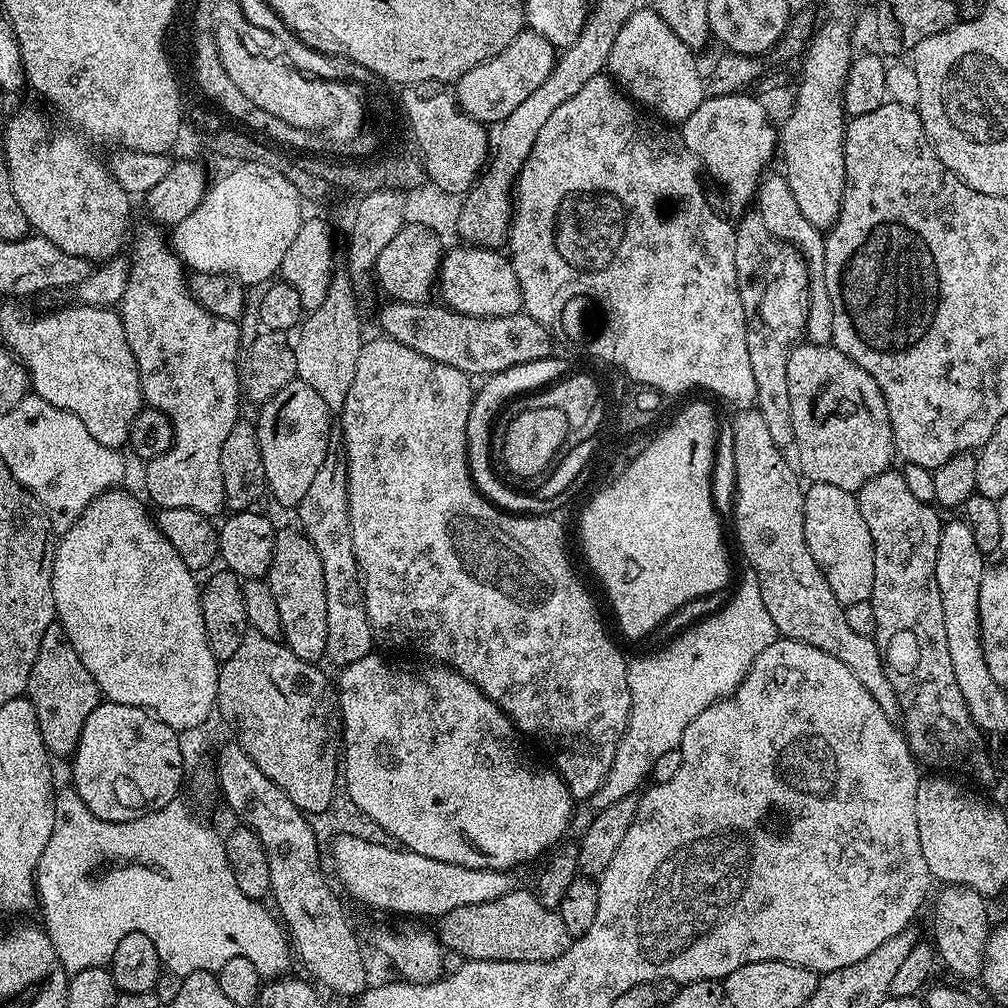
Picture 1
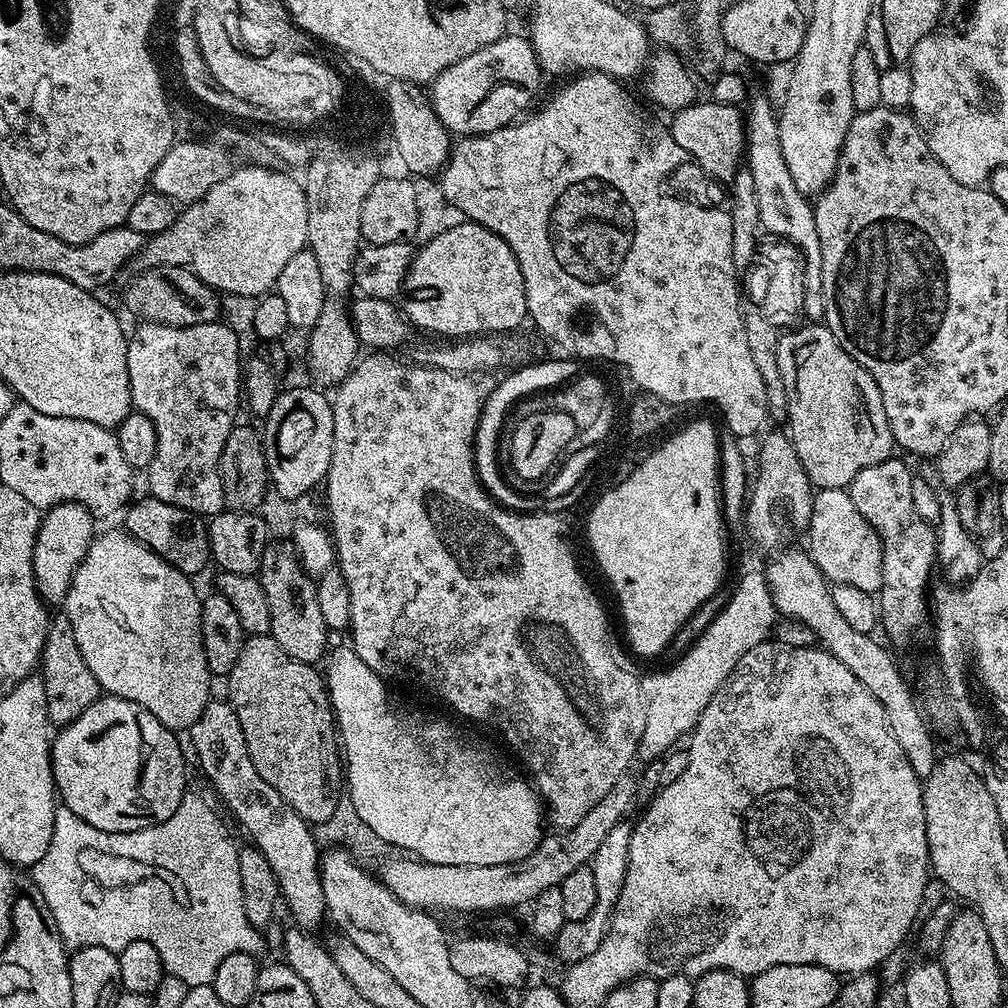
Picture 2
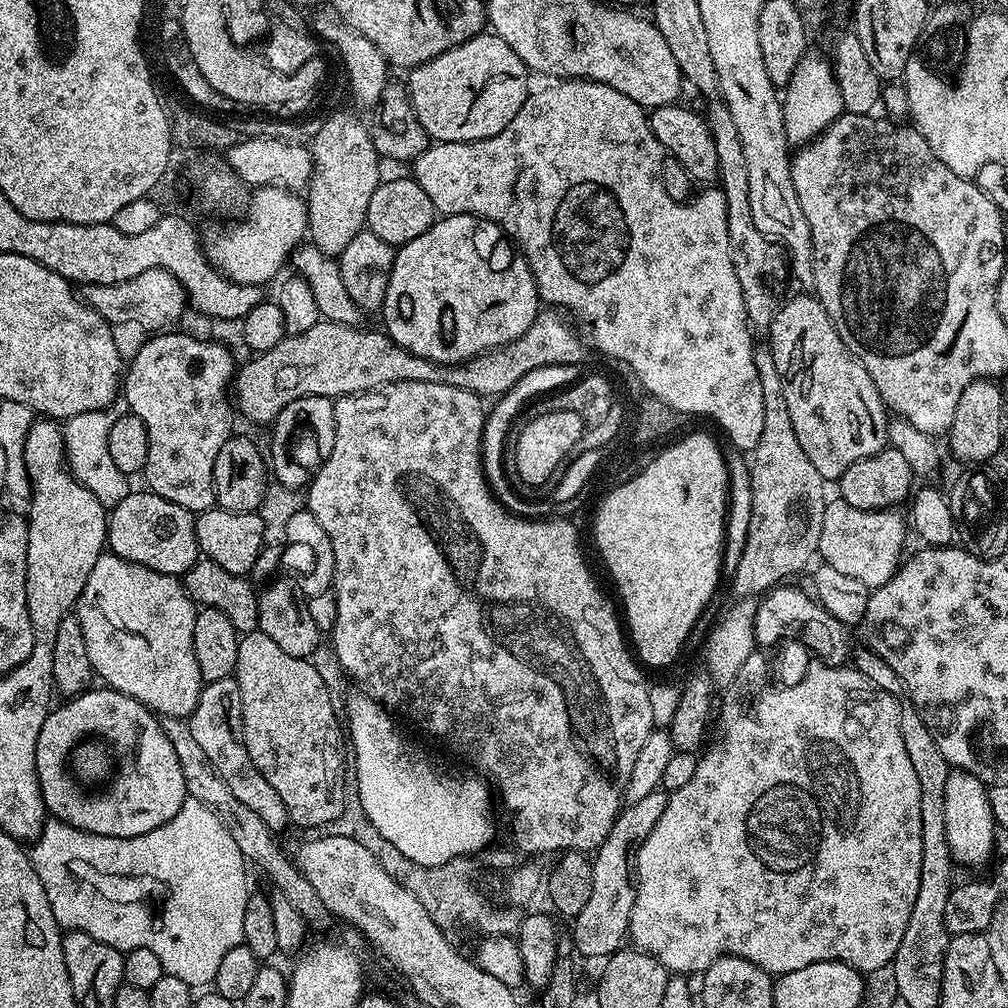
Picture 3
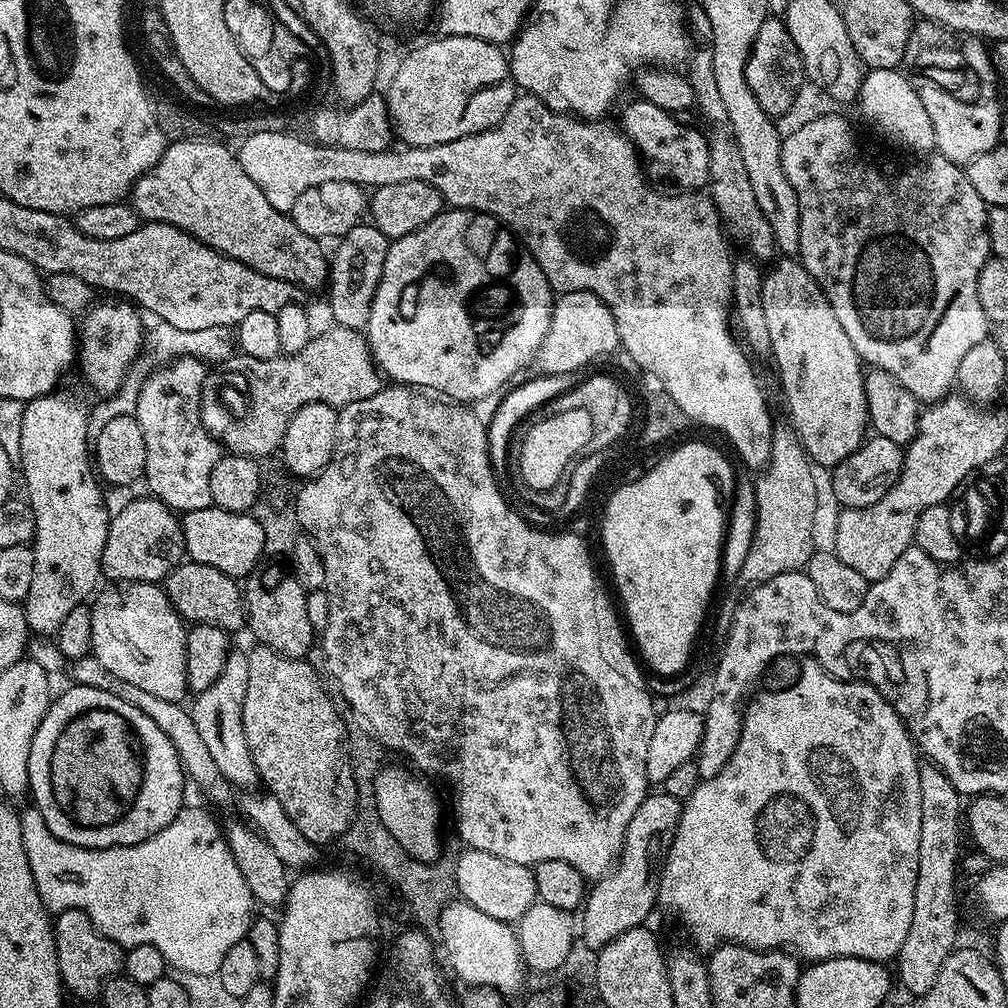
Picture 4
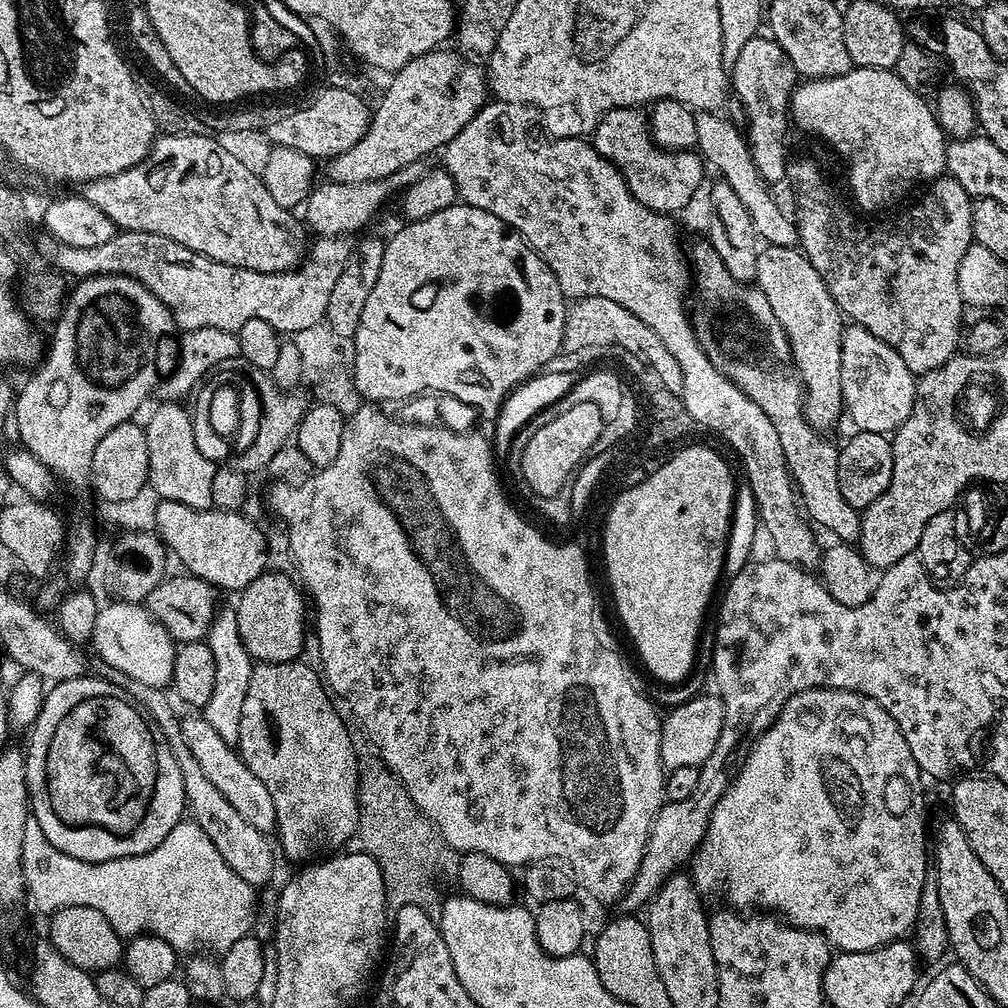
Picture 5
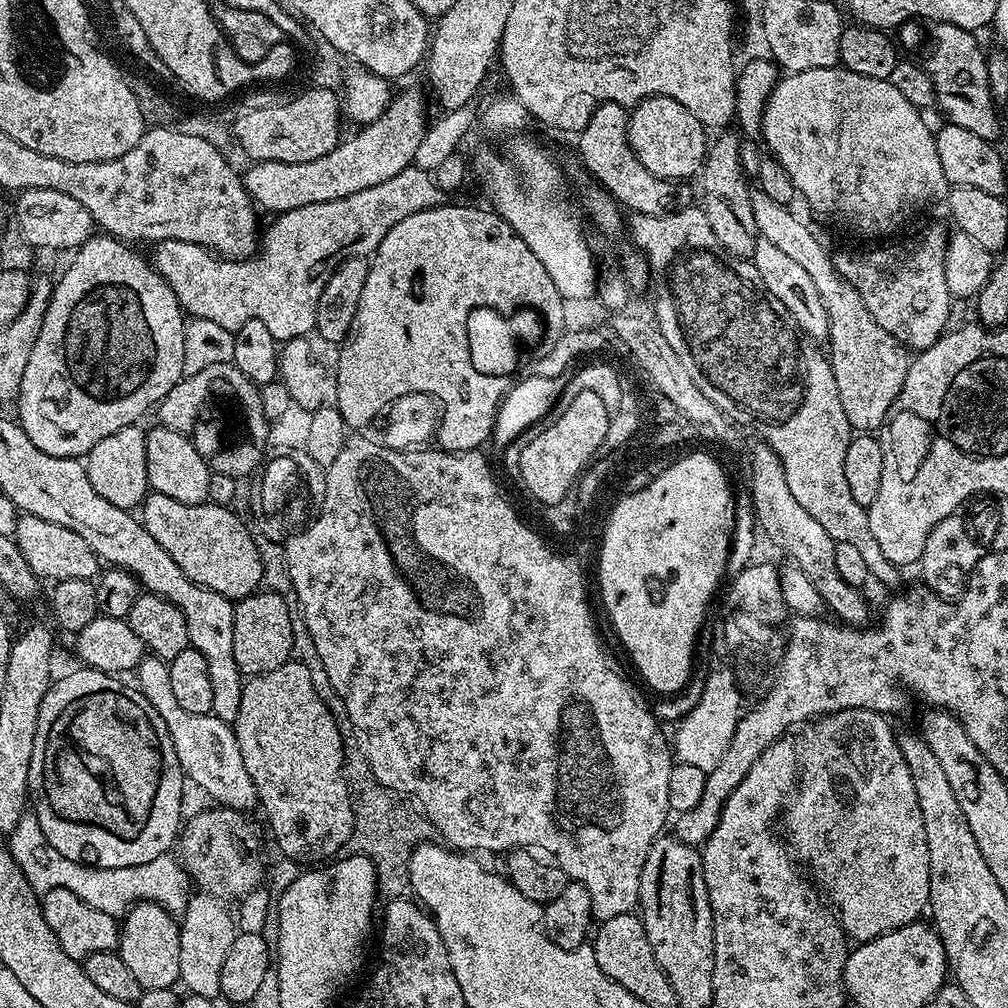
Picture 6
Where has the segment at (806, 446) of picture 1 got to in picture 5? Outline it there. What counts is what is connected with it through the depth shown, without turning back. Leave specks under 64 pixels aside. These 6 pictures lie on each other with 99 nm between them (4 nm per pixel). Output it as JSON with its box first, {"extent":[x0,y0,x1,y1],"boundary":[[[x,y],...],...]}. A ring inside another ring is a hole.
{"extent":[755,244,845,434],"boundary":[[[773,244],[761,247],[757,254],[757,276],[755,283],[766,294],[766,302],[770,302],[770,310],[774,310],[774,318],[782,326],[788,346],[792,351],[792,363],[804,385],[804,416],[814,431],[821,434],[831,433],[831,428],[845,415],[842,392],[842,342],[845,321],[839,306],[834,302],[826,282],[814,270],[814,266],[804,257],[799,247],[787,248]]]}

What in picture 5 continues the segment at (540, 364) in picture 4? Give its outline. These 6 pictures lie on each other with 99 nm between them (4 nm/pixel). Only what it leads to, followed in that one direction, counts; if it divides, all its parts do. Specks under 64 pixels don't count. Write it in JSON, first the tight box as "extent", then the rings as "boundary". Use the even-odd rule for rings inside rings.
{"extent":[564,296,683,393],"boundary":[[[587,296],[575,301],[568,309],[568,317],[564,323],[564,352],[583,352],[587,348],[600,347],[608,350],[611,344],[625,348],[632,356],[637,356],[646,367],[652,368],[651,375],[662,380],[666,390],[678,390],[683,393],[682,366],[678,366],[674,354],[666,350],[662,338],[642,322],[642,318],[634,318],[626,306],[618,306],[618,302],[610,302],[610,298]]]}

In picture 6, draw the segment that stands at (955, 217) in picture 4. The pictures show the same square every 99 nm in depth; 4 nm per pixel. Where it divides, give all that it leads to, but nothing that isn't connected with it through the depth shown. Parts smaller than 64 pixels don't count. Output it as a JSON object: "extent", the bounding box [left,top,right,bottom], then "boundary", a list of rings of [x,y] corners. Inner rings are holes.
{"extent":[835,224,954,350],"boundary":[[[932,224],[925,232],[920,232],[901,244],[892,244],[889,248],[872,248],[869,252],[835,253],[837,273],[861,295],[862,302],[873,315],[874,322],[878,322],[887,334],[892,334],[898,343],[903,344],[908,350],[929,348],[949,327],[948,315],[952,312],[952,304],[954,305],[954,297],[946,286],[944,269],[949,239],[949,233],[944,233],[942,225]]]}

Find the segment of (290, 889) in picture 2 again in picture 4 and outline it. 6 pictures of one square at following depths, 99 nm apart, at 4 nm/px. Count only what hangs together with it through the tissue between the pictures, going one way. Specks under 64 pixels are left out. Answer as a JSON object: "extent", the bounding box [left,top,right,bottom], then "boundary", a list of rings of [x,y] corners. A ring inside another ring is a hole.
{"extent":[190,651,260,790],"boundary":[[[229,651],[226,666],[218,682],[210,686],[210,690],[195,693],[190,711],[194,718],[194,726],[198,726],[198,735],[202,737],[209,753],[214,758],[218,770],[237,789],[252,790],[260,784],[260,775],[254,766],[254,758],[250,754],[250,746],[246,742],[246,730],[242,726],[242,706],[246,698],[246,682],[250,682],[250,662],[247,651]]]}

